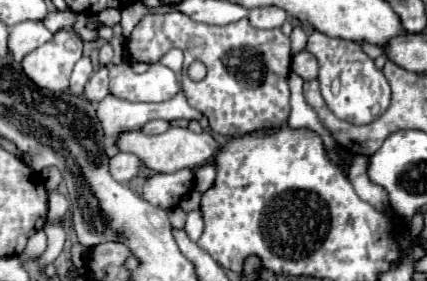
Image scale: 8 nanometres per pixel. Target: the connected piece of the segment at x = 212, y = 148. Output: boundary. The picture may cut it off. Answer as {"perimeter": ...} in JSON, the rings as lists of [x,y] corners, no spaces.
{"perimeter":[[[171,127],[169,131],[165,131],[161,135],[145,135],[143,131],[125,131],[117,137],[117,147],[119,147],[119,151],[135,153],[141,159],[141,163],[155,173],[175,173],[185,167],[195,169],[197,165],[207,163],[219,149],[219,143],[205,131],[193,133],[189,129]]]}

